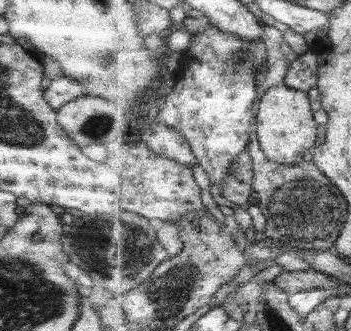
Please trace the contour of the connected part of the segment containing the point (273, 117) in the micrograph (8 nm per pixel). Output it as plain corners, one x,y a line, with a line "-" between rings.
286,84
270,87
260,97
258,106
254,132
262,151
270,160
280,164
293,165
302,162
306,150
316,144
319,134
308,94

